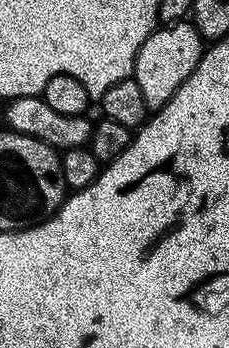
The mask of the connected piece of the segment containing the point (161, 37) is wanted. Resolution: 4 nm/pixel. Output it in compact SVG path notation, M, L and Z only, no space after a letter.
M188 19L154 28L152 34L139 46L139 54L133 60L131 79L139 86L143 94L146 109L159 110L191 78L195 66L199 66L203 41L196 26Z

